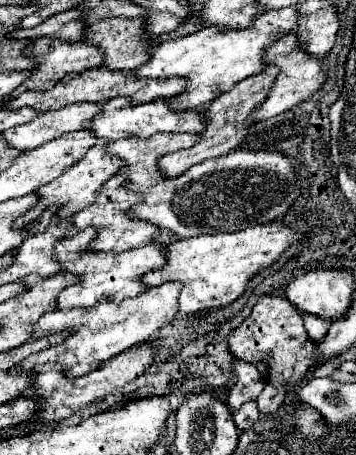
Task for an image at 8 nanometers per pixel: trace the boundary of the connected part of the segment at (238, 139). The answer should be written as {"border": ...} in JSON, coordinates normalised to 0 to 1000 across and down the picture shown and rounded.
{"border":[[[758,143],[747,156],[736,160],[719,160],[708,169],[691,169],[685,178],[663,182],[646,200],[612,209],[601,218],[601,226],[590,226],[590,235],[573,244],[573,253],[584,253],[584,275],[579,284],[567,288],[567,310],[551,314],[545,323],[534,327],[511,327],[511,332],[494,332],[494,336],[478,336],[478,341],[461,341],[449,349],[449,371],[466,389],[500,389],[511,385],[517,376],[528,376],[539,363],[551,358],[567,358],[579,349],[601,349],[601,345],[618,345],[618,341],[635,341],[657,327],[669,327],[685,310],[691,310],[691,297],[697,297],[697,284],[708,275],[702,266],[702,248],[730,235],[770,182],[770,174],[781,169],[787,152],[775,143]]]}

